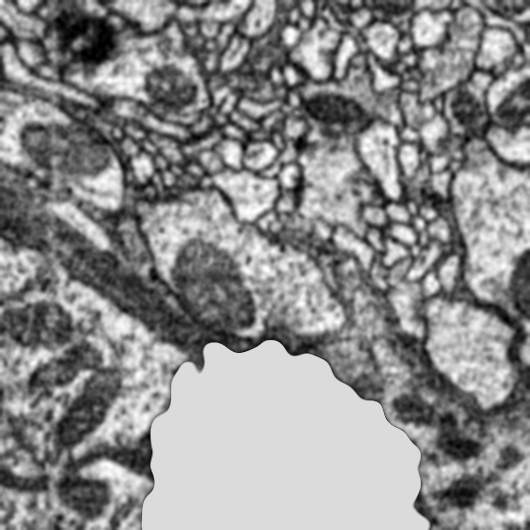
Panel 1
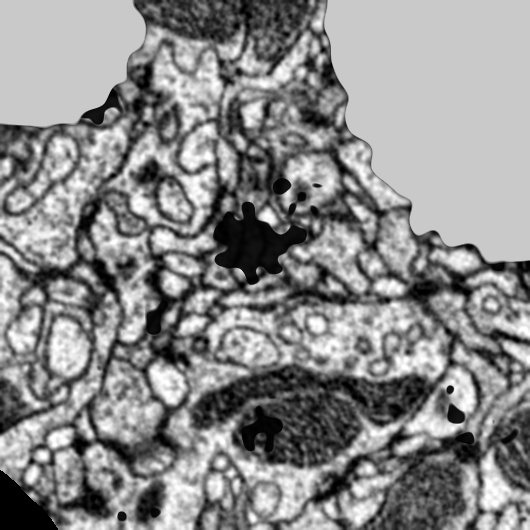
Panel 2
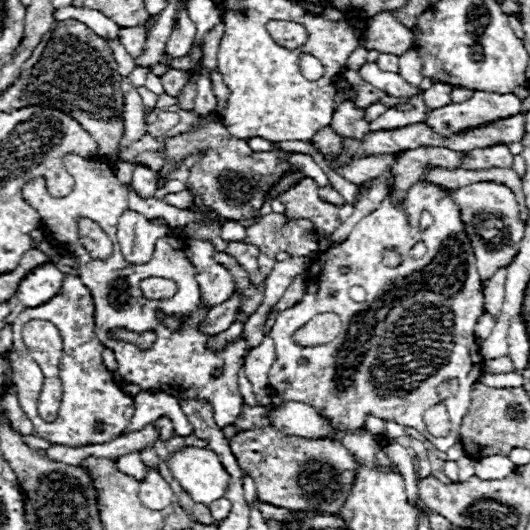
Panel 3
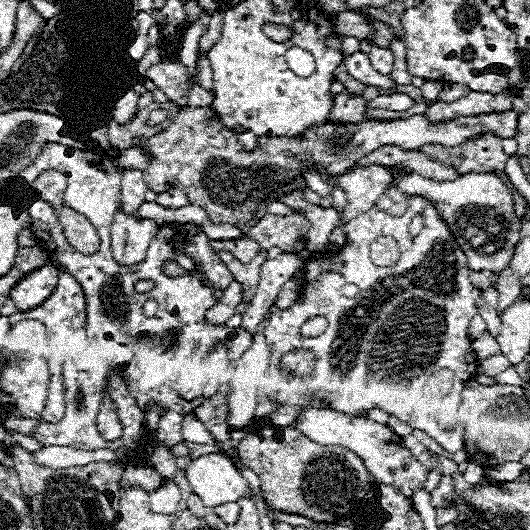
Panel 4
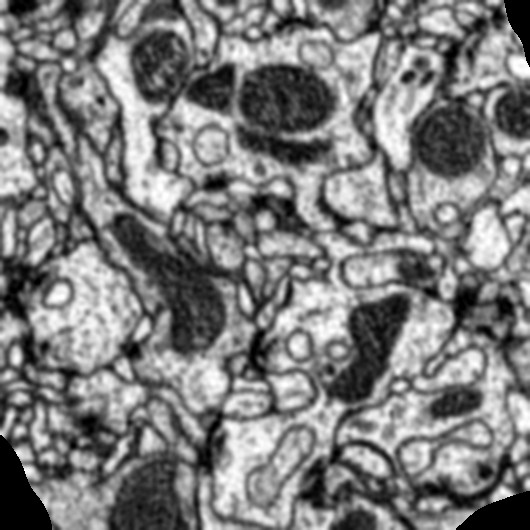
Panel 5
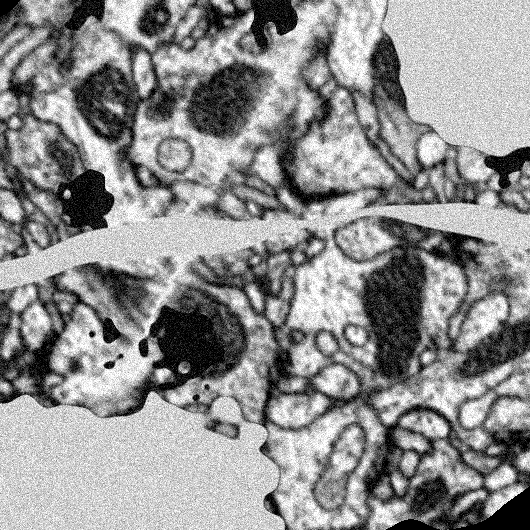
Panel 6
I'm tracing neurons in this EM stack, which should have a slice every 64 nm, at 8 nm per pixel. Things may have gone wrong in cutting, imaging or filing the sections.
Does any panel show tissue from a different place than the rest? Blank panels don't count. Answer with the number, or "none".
1

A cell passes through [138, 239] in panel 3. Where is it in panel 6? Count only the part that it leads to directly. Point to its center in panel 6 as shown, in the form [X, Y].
[339, 381]

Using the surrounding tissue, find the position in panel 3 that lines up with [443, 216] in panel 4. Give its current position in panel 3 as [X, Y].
[452, 218]

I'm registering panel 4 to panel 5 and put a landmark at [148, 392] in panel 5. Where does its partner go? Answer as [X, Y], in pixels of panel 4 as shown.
[175, 111]

